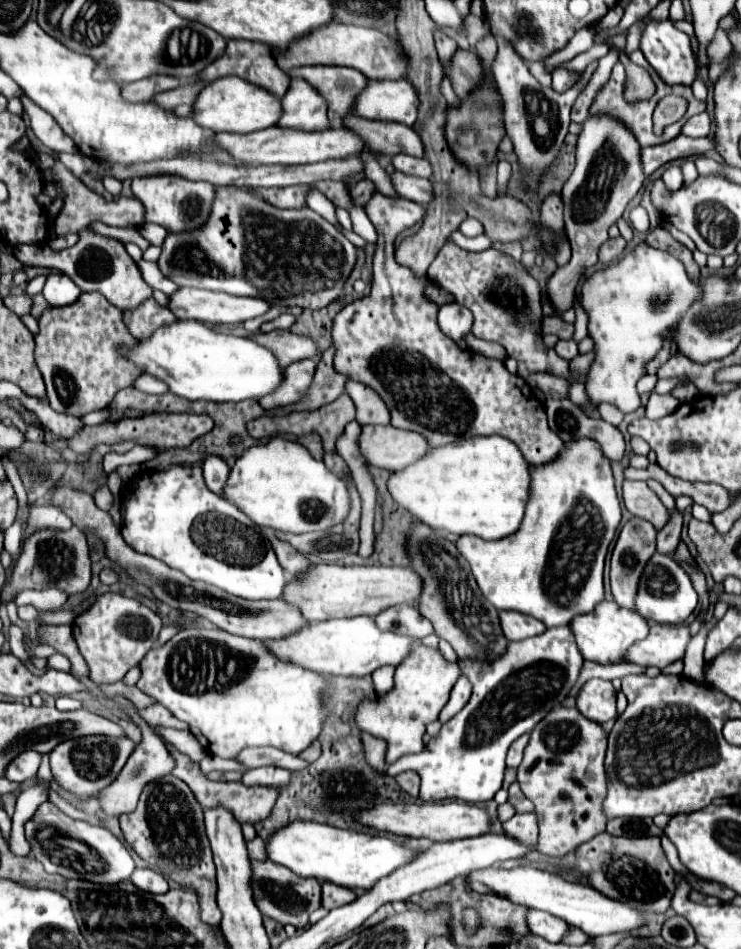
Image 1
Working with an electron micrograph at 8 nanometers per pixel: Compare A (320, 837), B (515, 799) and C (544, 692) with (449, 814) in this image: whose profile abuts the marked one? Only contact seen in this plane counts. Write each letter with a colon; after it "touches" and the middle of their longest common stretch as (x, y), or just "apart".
A: touches (383, 832)
B: apart
C: touches (448, 800)

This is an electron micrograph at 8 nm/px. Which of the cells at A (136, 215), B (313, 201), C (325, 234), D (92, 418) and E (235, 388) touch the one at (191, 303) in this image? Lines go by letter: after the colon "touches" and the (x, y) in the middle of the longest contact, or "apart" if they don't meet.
A: apart
B: apart
C: touches (229, 293)
D: apart
E: touches (198, 320)

